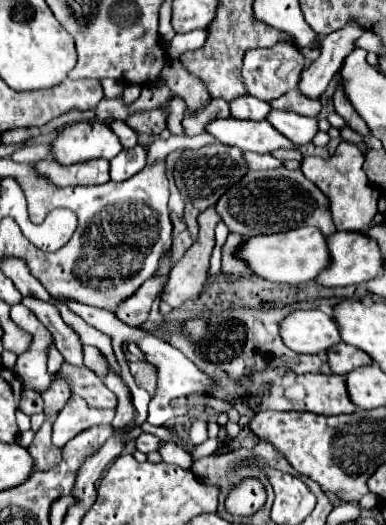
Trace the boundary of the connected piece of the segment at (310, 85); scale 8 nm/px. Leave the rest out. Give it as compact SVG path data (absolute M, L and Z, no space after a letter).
M348 21L342 29L326 35L322 39L320 57L308 69L302 71L300 91L304 95L318 99L326 91L332 77L342 69L346 55L350 55L350 51L356 49L354 43L364 31L366 29L362 25L358 25L356 21Z

